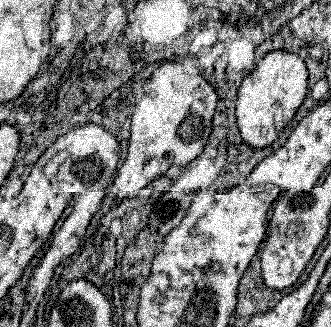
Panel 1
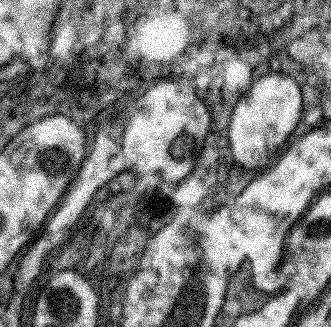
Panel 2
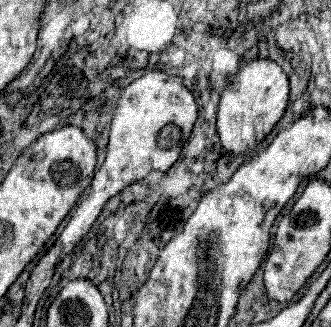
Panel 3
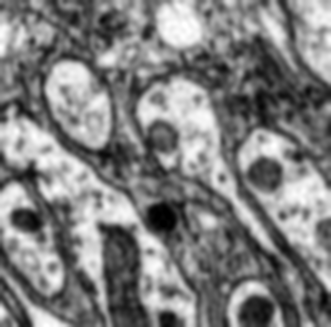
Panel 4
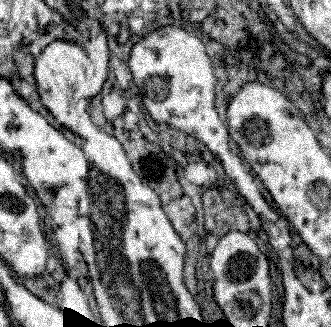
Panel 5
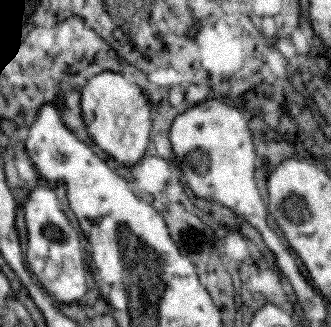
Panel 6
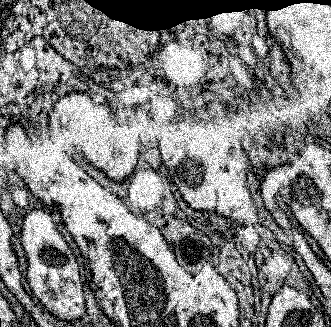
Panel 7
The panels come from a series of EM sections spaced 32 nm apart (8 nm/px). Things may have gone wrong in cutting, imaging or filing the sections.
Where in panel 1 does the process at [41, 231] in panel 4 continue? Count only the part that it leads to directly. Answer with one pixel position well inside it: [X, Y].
[300, 221]

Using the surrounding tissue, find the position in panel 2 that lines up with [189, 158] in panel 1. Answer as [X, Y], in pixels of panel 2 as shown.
[179, 177]

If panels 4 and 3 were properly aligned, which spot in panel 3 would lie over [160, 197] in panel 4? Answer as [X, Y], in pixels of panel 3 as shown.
[170, 197]

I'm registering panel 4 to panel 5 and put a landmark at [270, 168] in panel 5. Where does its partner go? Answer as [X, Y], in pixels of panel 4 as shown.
[281, 211]

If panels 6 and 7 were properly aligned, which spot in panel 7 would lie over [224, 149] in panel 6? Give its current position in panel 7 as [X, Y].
[215, 157]

